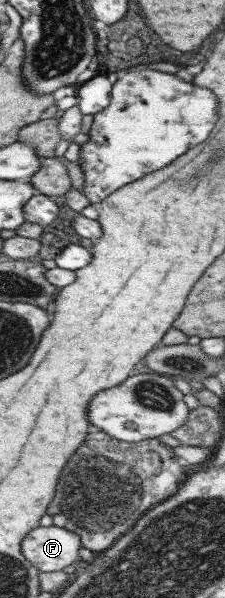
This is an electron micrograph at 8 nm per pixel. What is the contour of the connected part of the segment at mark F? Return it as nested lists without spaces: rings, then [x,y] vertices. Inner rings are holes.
[[[38,526],[21,543],[26,558],[40,572],[58,572],[76,564],[82,550],[82,538],[73,531],[59,527]]]

